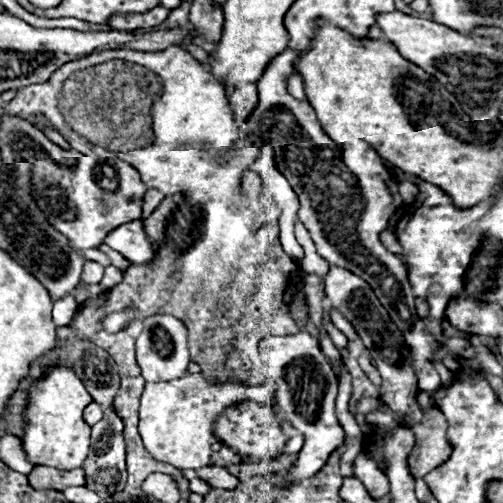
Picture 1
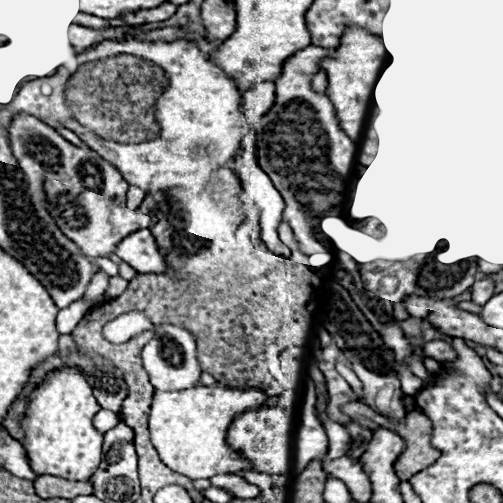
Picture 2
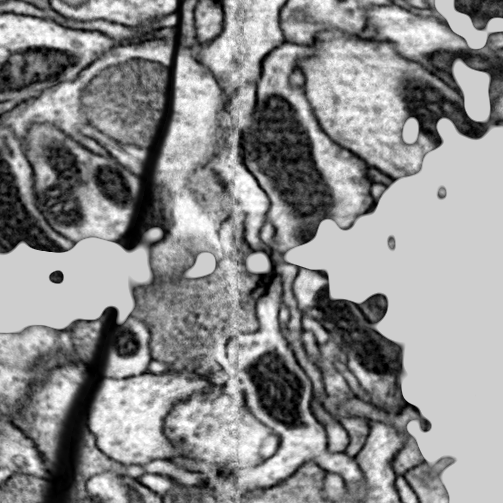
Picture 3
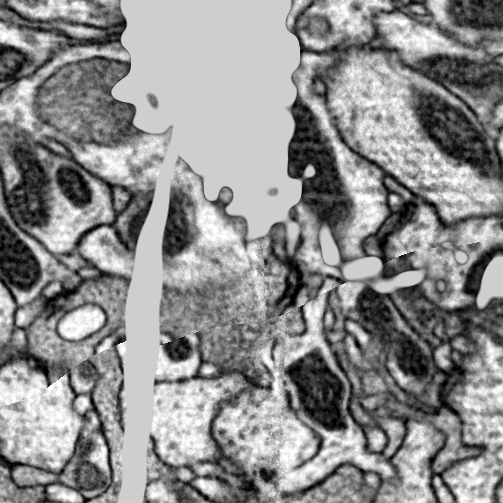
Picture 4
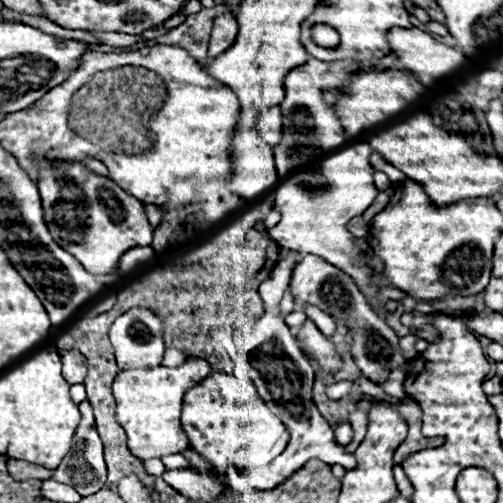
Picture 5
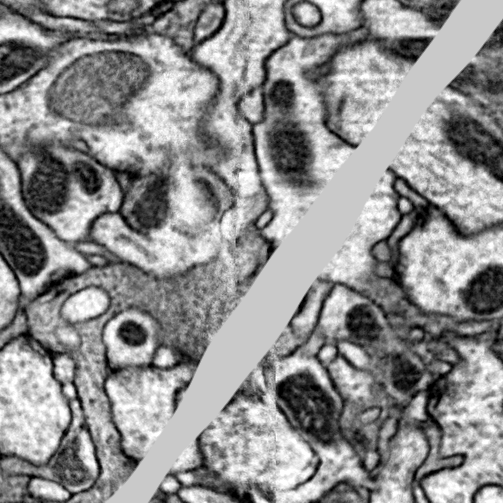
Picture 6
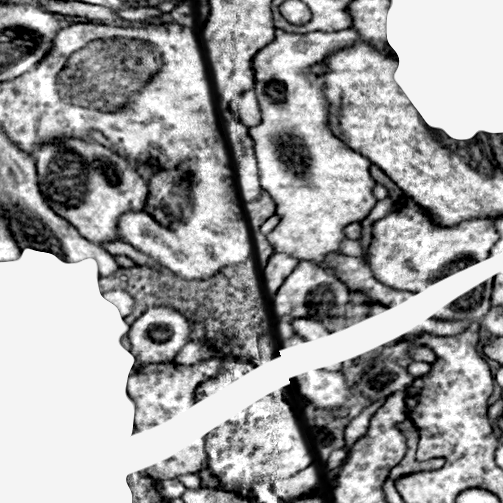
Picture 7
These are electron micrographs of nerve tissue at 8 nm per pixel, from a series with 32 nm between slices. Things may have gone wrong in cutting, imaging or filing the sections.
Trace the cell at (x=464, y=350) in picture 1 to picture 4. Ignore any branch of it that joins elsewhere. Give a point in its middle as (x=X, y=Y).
(x=464, y=345)

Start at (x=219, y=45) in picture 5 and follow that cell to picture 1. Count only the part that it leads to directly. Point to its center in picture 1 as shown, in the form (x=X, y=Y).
(x=207, y=17)

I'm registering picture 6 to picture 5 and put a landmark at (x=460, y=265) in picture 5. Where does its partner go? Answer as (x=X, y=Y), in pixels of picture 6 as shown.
(x=485, y=290)

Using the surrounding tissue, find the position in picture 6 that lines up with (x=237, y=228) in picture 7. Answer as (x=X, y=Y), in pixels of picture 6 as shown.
(x=208, y=229)

